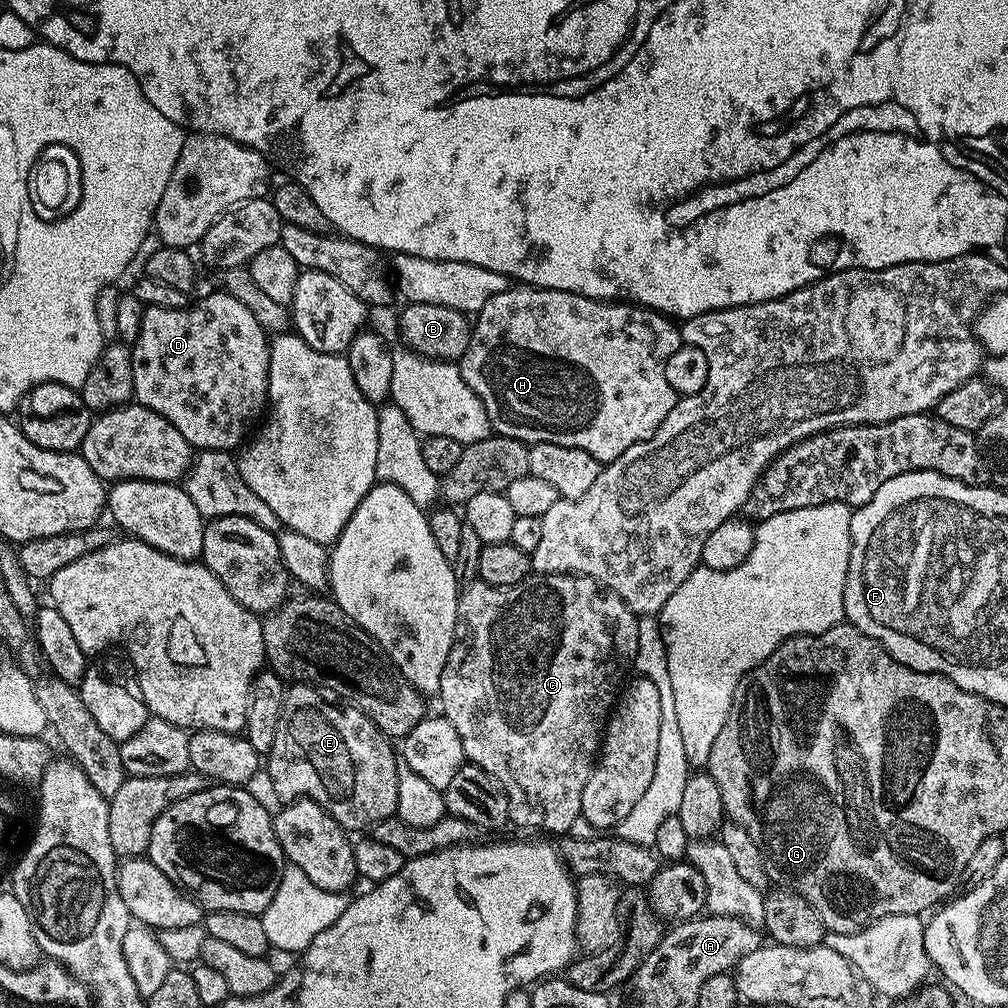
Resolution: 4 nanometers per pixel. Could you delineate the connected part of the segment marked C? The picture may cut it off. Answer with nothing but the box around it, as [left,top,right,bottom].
[438,574,637,833]

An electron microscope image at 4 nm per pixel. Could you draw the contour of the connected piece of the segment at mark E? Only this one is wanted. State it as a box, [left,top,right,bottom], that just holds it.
[266,682,398,830]

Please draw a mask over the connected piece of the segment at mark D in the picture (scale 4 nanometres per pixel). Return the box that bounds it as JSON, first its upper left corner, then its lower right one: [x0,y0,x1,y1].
[131,290,270,452]

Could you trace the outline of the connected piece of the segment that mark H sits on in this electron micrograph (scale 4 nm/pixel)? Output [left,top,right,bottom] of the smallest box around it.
[458,286,681,465]

